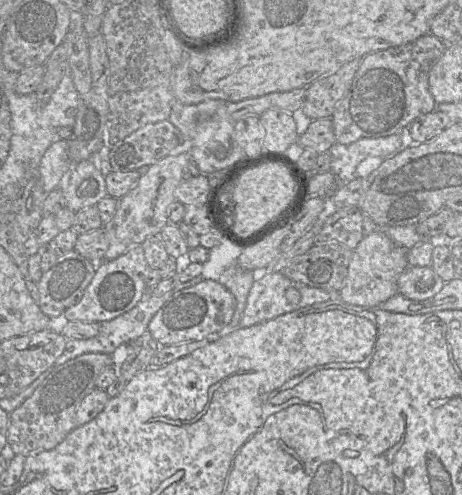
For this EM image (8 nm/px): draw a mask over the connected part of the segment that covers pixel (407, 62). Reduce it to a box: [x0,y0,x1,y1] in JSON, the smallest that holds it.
[331,33,445,146]

